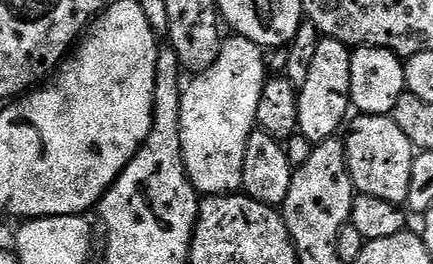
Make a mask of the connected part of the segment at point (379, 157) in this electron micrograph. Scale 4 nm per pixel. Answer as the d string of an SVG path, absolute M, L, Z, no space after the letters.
M361 114L355 118L348 123L349 135L343 138L354 191L404 207L407 192L411 192L411 164L415 157L411 140L407 140L403 128L395 124L392 116Z

